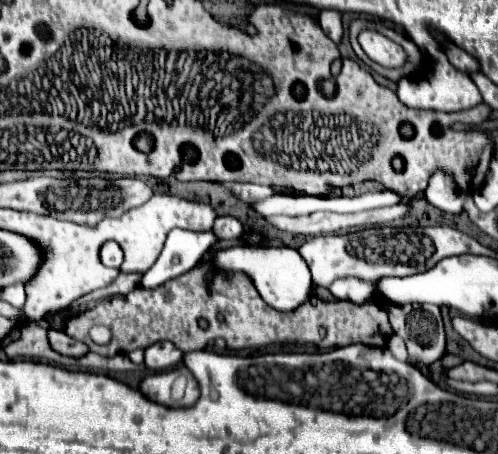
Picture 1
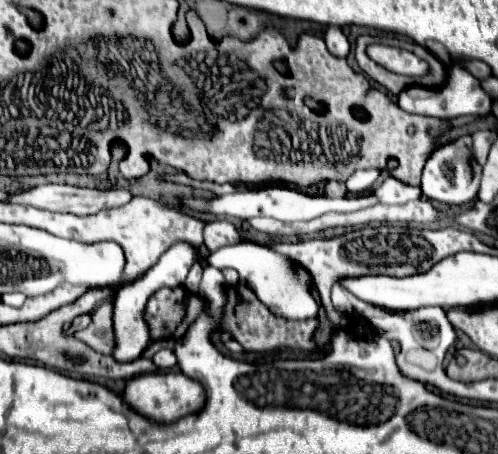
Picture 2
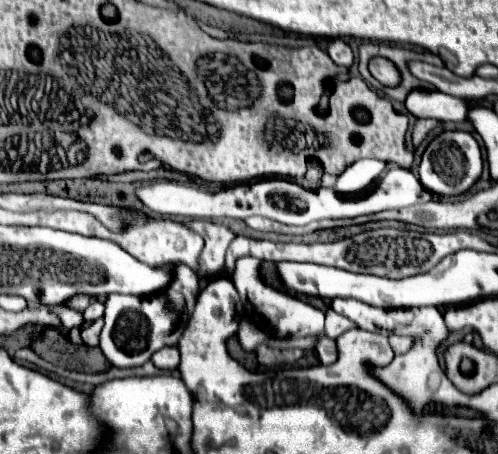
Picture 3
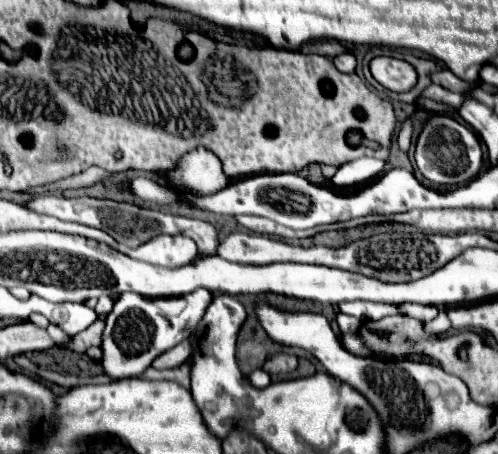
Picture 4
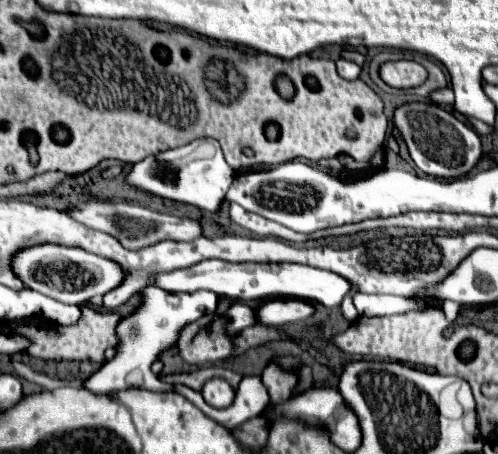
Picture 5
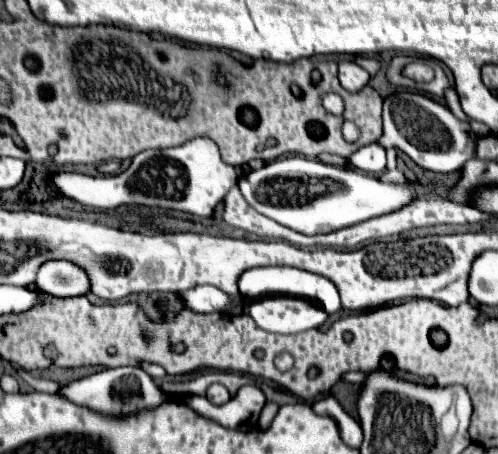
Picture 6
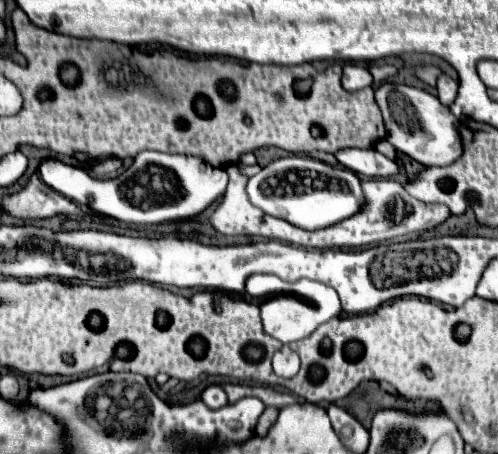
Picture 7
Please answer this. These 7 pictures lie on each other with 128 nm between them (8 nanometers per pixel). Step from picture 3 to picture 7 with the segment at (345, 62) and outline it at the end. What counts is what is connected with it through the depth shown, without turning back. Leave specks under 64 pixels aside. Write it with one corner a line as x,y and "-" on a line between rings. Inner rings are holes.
346,64
344,66
344,76
342,76
342,84
348,92
356,92
362,90
366,86
372,86
372,74
368,72
368,68
364,66
356,66
356,64

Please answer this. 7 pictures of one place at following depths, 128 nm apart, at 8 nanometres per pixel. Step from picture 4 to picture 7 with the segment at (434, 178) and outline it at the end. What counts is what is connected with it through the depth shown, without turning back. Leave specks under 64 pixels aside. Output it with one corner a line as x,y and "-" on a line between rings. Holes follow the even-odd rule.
382,84
376,88
376,102
386,124
386,140
398,150
424,166
448,166
460,158
462,142
456,130
456,118
440,100
426,90
406,84

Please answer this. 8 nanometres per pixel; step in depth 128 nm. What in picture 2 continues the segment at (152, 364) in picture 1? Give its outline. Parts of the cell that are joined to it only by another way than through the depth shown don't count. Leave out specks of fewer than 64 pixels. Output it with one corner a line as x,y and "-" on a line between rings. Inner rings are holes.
160,350
154,354
154,364
160,368
160,370
170,370
176,366
176,356
172,350

